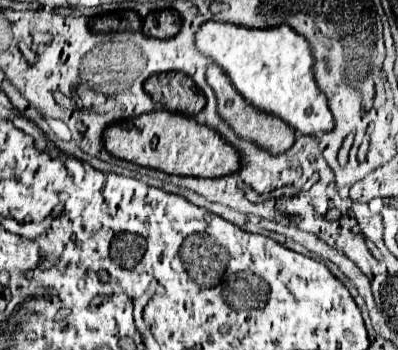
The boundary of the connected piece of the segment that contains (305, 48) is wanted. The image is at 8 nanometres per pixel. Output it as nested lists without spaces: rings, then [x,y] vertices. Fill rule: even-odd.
[[[211,20],[197,30],[195,46],[205,58],[225,70],[237,92],[257,110],[279,116],[299,134],[319,136],[335,126],[327,98],[313,80],[311,48],[307,40],[287,24],[251,30]]]

